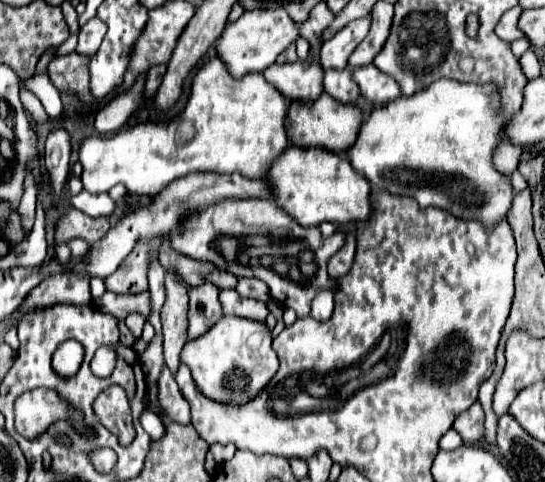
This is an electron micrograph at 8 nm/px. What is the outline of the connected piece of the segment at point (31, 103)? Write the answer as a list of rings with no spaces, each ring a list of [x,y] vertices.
[[[20,90],[20,102],[24,104],[26,112],[30,112],[38,122],[44,122],[48,118],[44,106],[40,104],[40,100],[30,90]]]

